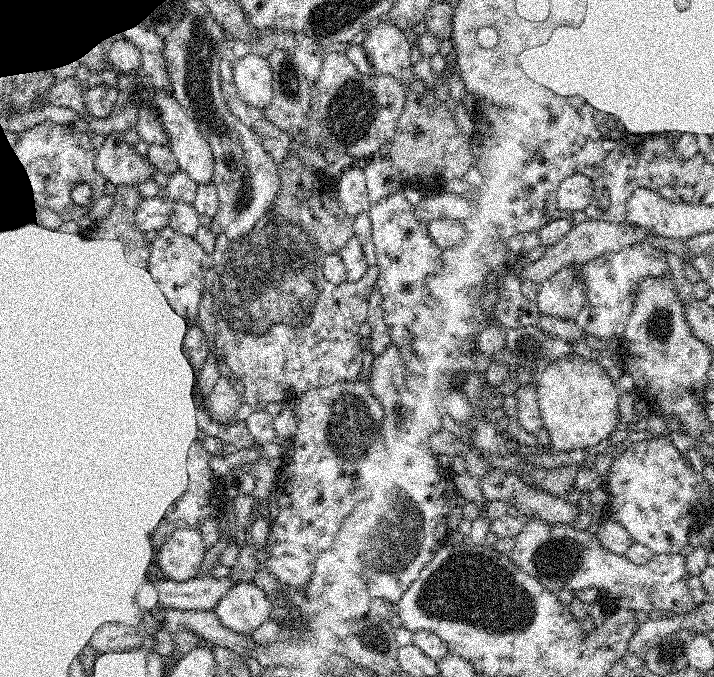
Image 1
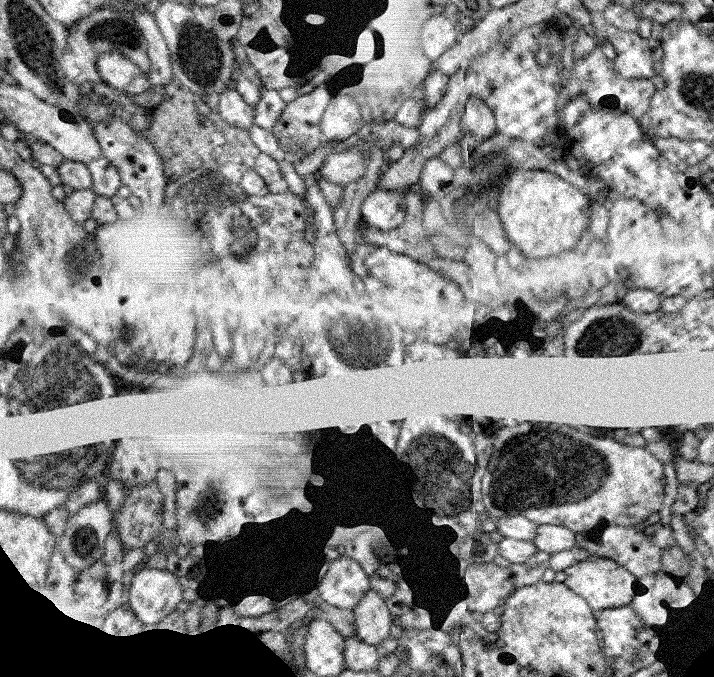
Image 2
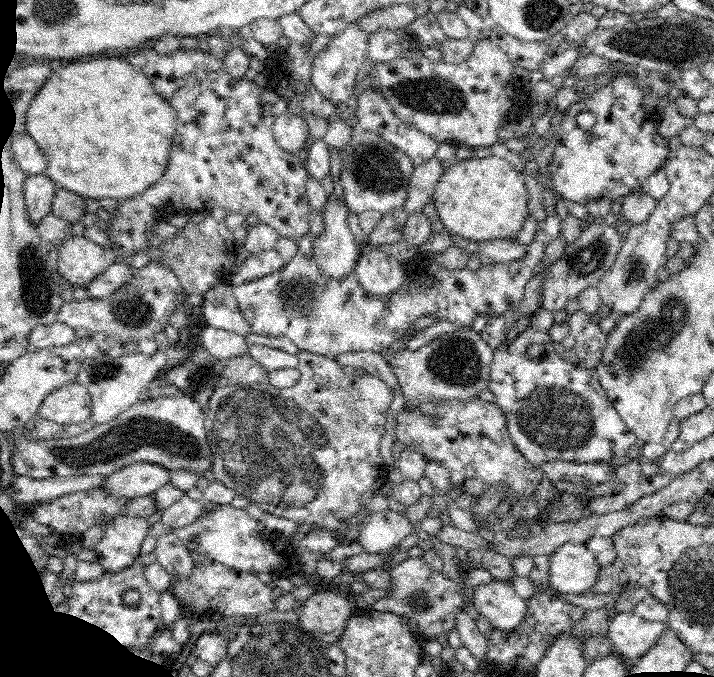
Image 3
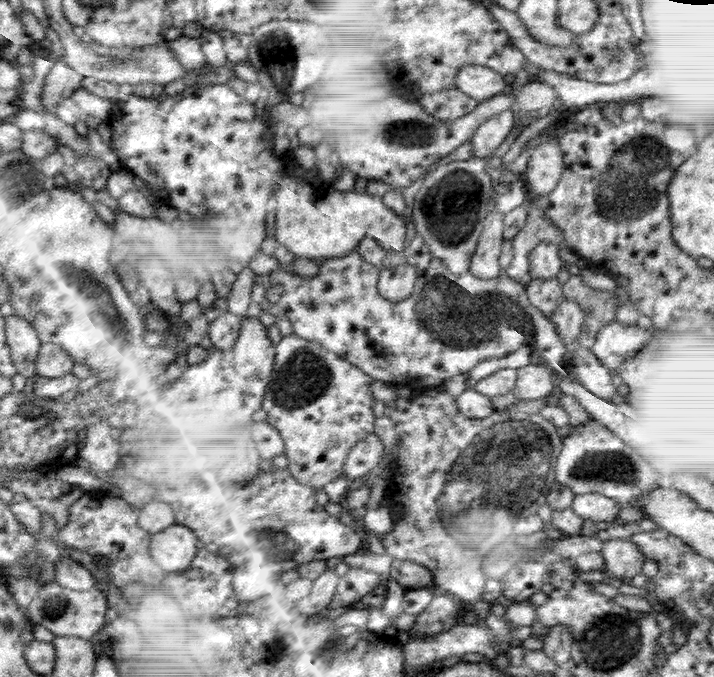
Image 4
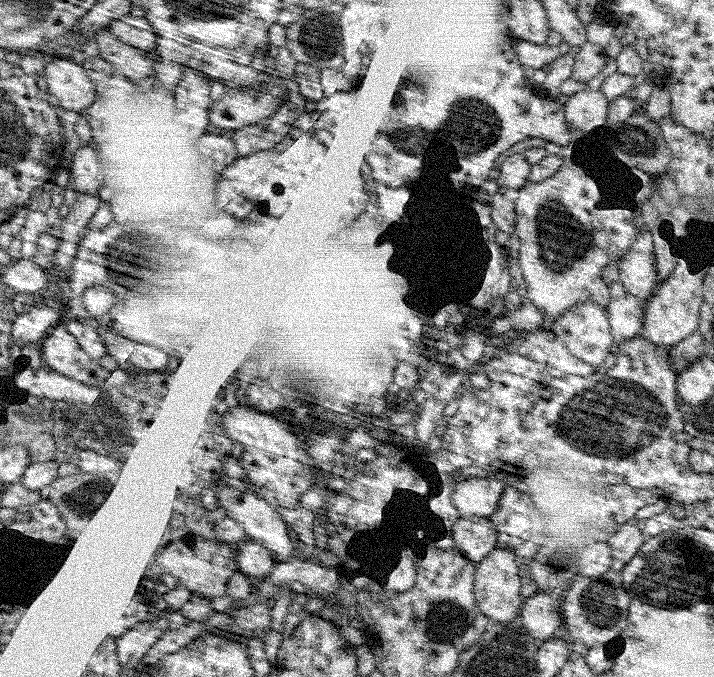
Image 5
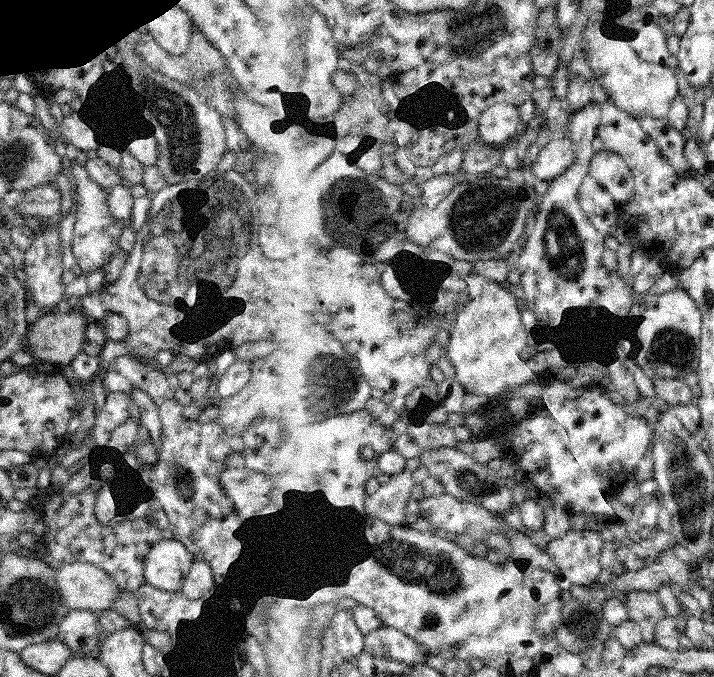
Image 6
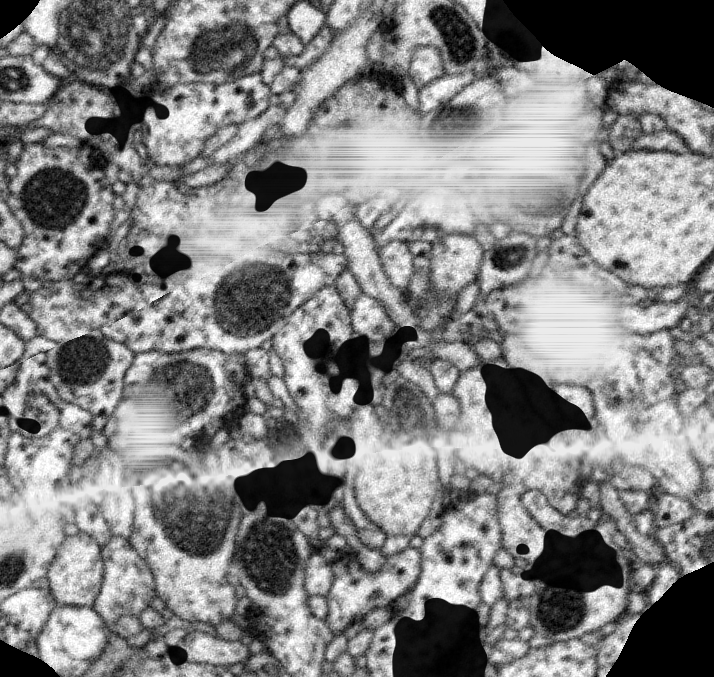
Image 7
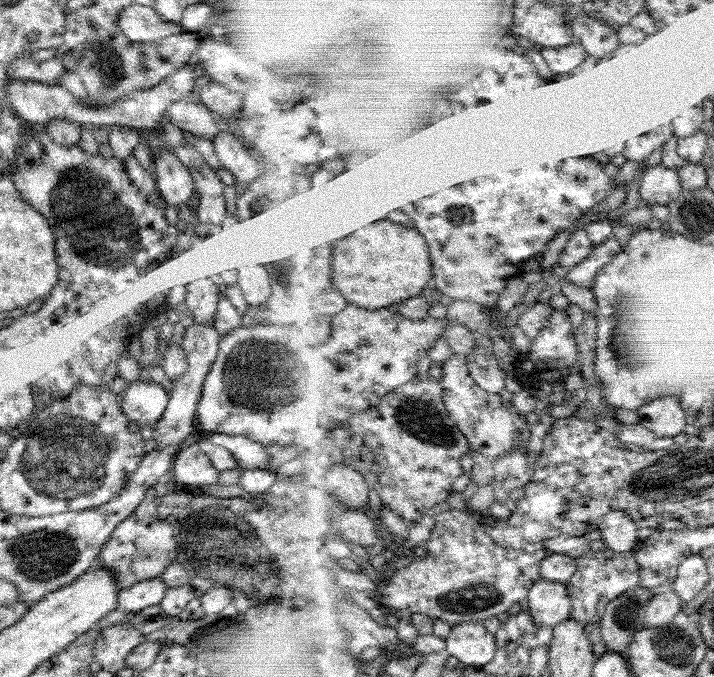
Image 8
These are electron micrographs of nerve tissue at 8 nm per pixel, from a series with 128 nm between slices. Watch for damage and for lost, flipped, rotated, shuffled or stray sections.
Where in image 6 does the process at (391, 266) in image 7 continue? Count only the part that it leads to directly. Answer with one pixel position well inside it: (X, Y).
(428, 224)

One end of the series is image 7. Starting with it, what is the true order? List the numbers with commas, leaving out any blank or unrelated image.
7, 2, 1, 3, 6, 4, 8, 5

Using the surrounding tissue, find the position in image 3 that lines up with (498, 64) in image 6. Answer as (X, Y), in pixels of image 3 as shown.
(227, 106)

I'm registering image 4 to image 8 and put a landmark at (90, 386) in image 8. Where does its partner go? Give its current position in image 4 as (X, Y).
(660, 316)

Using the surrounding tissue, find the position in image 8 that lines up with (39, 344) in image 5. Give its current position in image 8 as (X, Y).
(176, 465)

